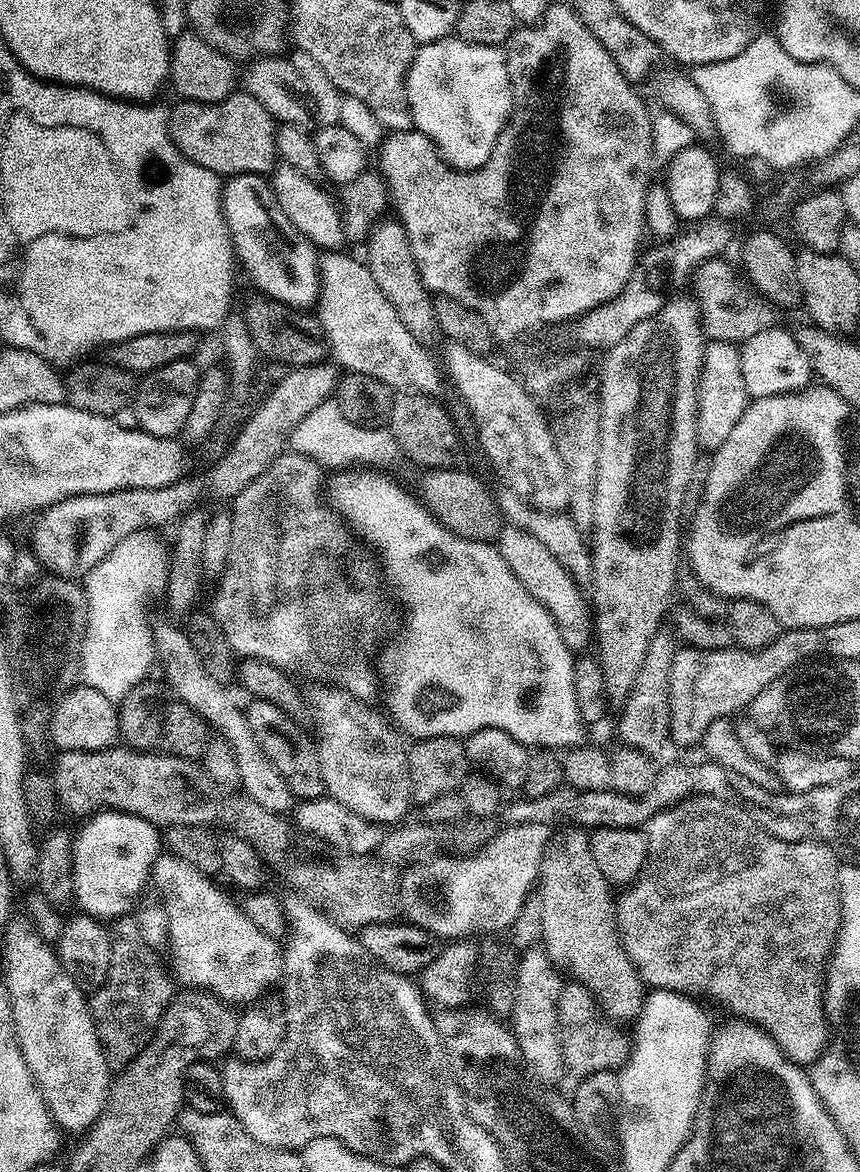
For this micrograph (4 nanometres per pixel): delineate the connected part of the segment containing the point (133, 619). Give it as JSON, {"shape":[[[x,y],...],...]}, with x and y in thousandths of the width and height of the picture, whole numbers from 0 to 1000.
{"shape":[[[177,452],[151,456],[145,461],[137,462],[137,466],[133,466],[133,469],[128,469],[128,473],[123,473],[123,476],[119,476],[119,480],[114,480],[109,483],[109,486],[105,486],[95,495],[95,501],[102,511],[102,532],[98,536],[98,548],[93,550],[91,573],[94,578],[98,576],[97,583],[101,584],[101,586],[108,587],[109,589],[119,589],[119,592],[123,592],[123,596],[128,596],[133,599],[137,599],[144,596],[156,584],[163,583],[164,580],[173,576],[172,563],[158,554],[170,553],[170,555],[172,555],[178,552],[178,533],[171,529],[172,522],[167,520],[167,515],[170,515],[180,505],[183,508],[183,506],[195,499],[195,483],[198,480],[197,474],[193,472],[193,464],[190,464],[181,457],[185,456]]]}

